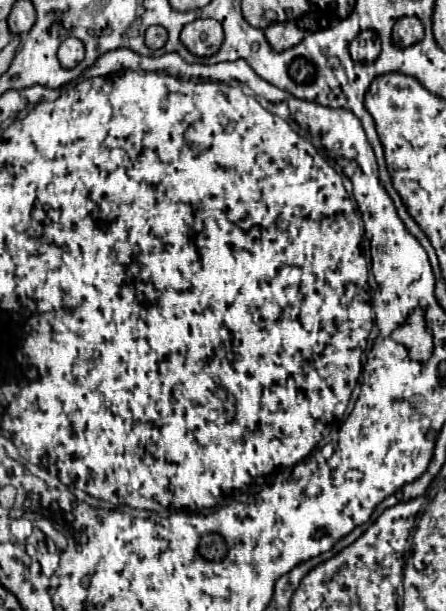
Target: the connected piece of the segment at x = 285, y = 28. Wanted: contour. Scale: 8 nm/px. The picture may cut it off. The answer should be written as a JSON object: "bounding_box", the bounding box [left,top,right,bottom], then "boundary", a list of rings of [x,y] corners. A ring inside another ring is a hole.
{"bounding_box":[264,22,304,52],"boundary":[[[274,22],[264,32],[266,32],[266,38],[268,38],[270,46],[276,52],[286,50],[290,46],[296,46],[304,38],[304,30],[300,30],[294,22]]]}

